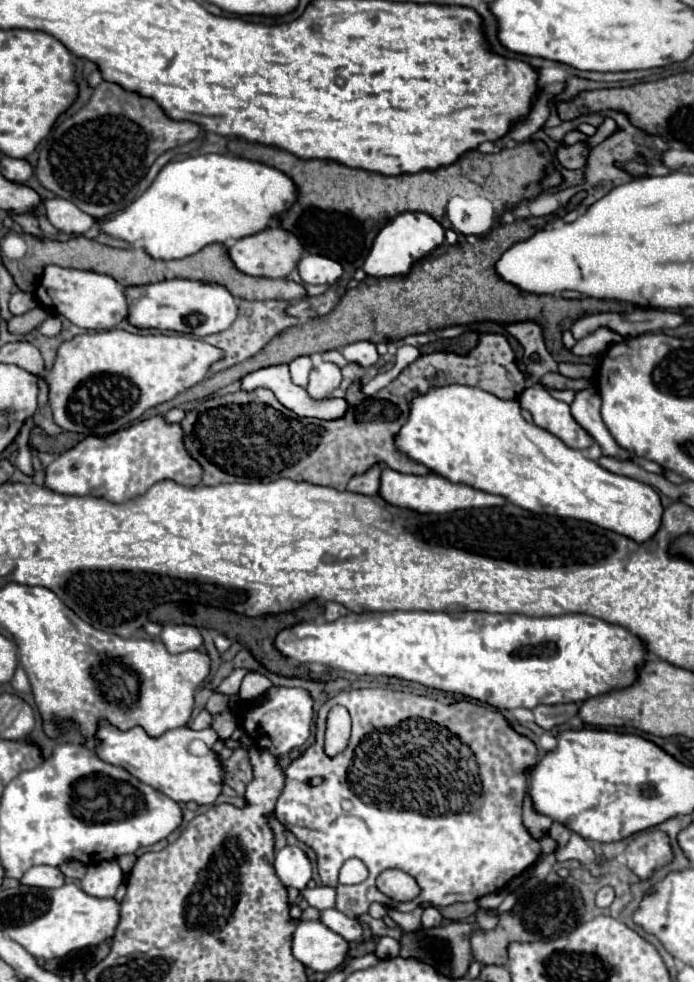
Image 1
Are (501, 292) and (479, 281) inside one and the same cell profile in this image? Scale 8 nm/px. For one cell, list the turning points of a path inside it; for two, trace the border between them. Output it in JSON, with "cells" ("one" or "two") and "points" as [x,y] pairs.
{"cells":"one","points":[[496,294]]}

